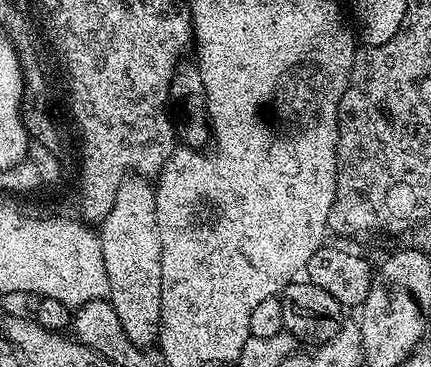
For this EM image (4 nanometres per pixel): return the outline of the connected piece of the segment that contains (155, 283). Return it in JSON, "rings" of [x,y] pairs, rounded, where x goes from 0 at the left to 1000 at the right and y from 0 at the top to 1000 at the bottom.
{"rings":[[[292,485],[274,507],[255,583],[230,602],[227,640],[265,856],[311,943],[353,948],[369,929],[376,877],[376,649],[367,649],[360,510],[334,485]]]}

